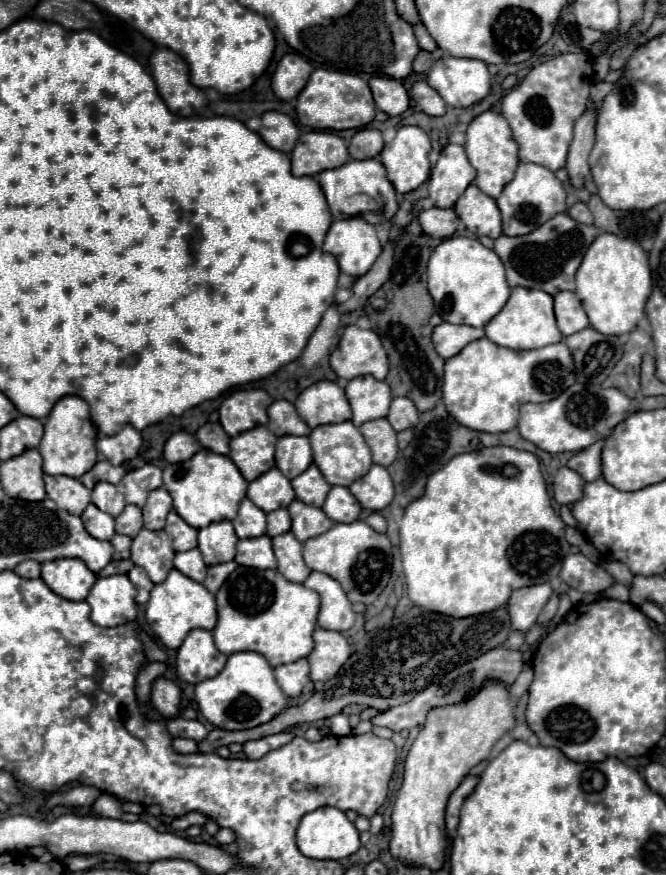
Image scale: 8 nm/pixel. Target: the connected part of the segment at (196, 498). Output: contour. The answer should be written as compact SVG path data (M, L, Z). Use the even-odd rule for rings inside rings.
M200 450L188 462L170 464L164 468L164 488L172 494L174 510L194 528L204 528L212 522L234 520L240 502L246 496L248 482L236 470L236 464L222 454Z

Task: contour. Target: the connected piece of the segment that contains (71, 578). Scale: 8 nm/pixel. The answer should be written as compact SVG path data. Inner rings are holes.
M58 558L42 564L42 580L66 600L86 600L96 574L80 558Z

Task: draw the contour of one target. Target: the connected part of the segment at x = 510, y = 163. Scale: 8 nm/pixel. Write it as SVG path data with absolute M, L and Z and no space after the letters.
M486 110L482 112L480 116L476 116L468 130L466 130L466 154L468 154L468 160L470 164L476 168L478 176L474 180L474 184L488 196L492 198L498 198L502 188L514 178L514 172L516 172L516 166L518 166L518 144L516 140L512 138L512 130L506 122L506 118L498 112L492 112L492 110Z

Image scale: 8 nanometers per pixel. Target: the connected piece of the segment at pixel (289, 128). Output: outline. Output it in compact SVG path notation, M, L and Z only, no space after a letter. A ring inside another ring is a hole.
M266 112L262 116L262 128L260 136L270 144L272 148L290 154L296 140L298 140L298 128L294 126L292 118L282 112Z

